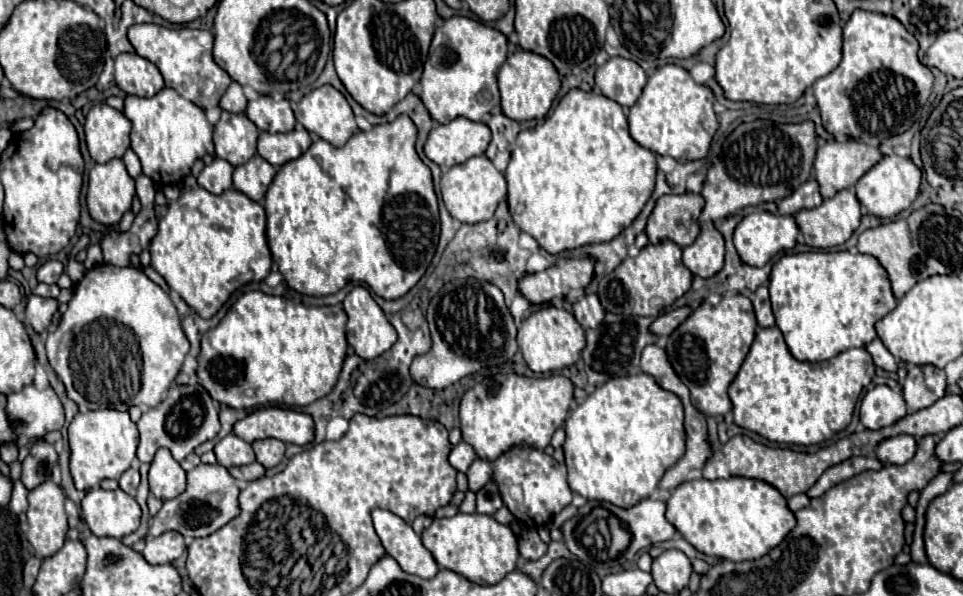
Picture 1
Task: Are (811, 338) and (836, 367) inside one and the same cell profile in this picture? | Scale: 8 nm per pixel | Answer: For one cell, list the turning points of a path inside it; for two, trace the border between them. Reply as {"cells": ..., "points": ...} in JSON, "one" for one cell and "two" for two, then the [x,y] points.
{"cells":"two","points":[[776,325],[783,333],[790,353],[797,360],[803,362],[822,362],[834,358],[837,354],[849,350],[849,348],[866,347]]}

